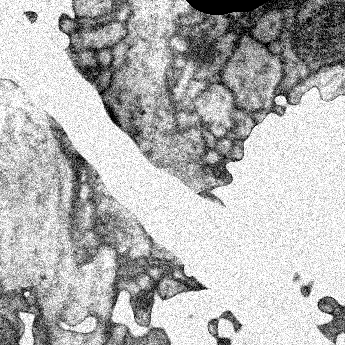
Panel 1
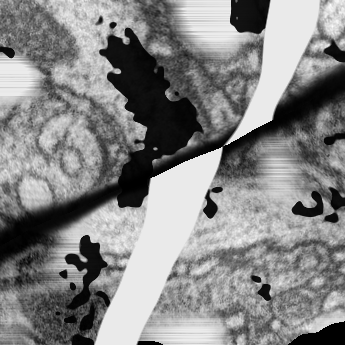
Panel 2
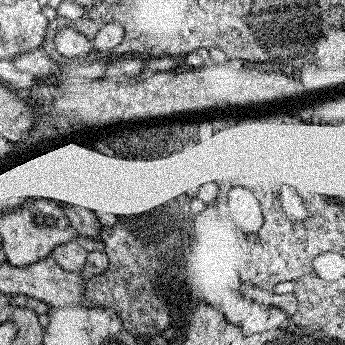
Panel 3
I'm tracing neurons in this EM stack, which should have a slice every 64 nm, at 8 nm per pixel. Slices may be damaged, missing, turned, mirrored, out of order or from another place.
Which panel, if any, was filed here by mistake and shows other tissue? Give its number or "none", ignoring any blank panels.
none

